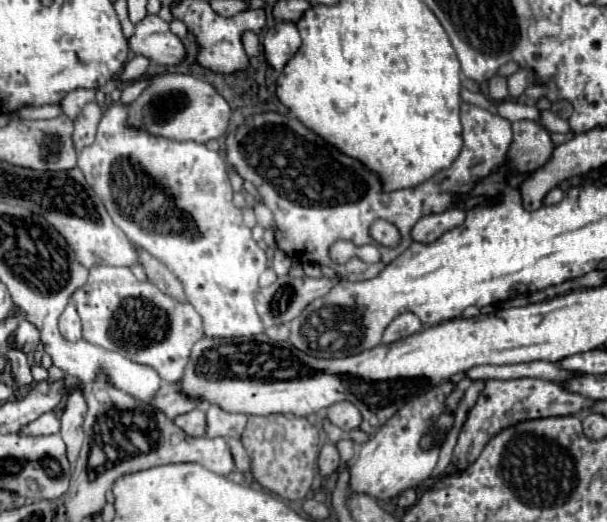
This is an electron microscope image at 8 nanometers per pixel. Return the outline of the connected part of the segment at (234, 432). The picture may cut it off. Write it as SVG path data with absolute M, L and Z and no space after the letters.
M208 406L206 410L206 436L208 438L240 438L240 434L244 432L244 424L246 424L248 416L246 414L230 414L224 412L222 408L216 406Z

